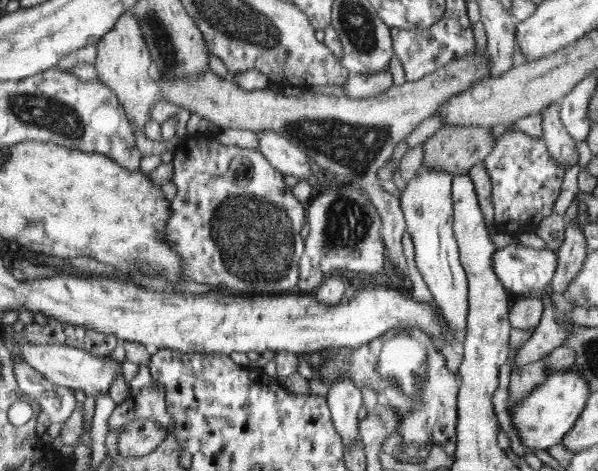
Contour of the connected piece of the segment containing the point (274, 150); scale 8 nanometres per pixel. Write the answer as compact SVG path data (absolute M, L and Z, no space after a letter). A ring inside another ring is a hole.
M259 132L257 138L259 138L259 151L285 176L293 175L307 182L311 173L318 170L308 155L297 145L293 145L289 138L274 132Z

